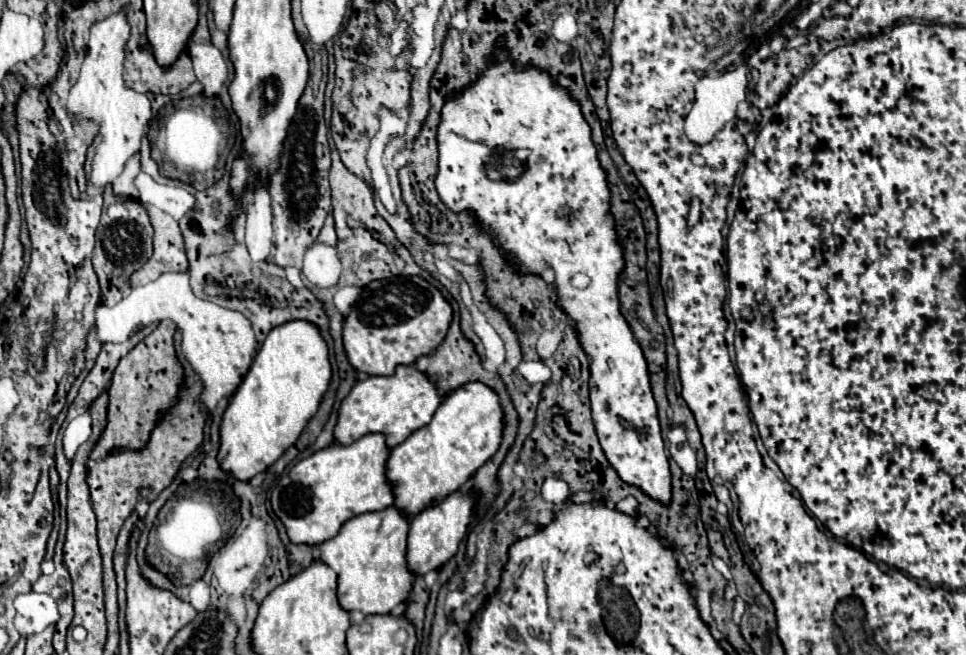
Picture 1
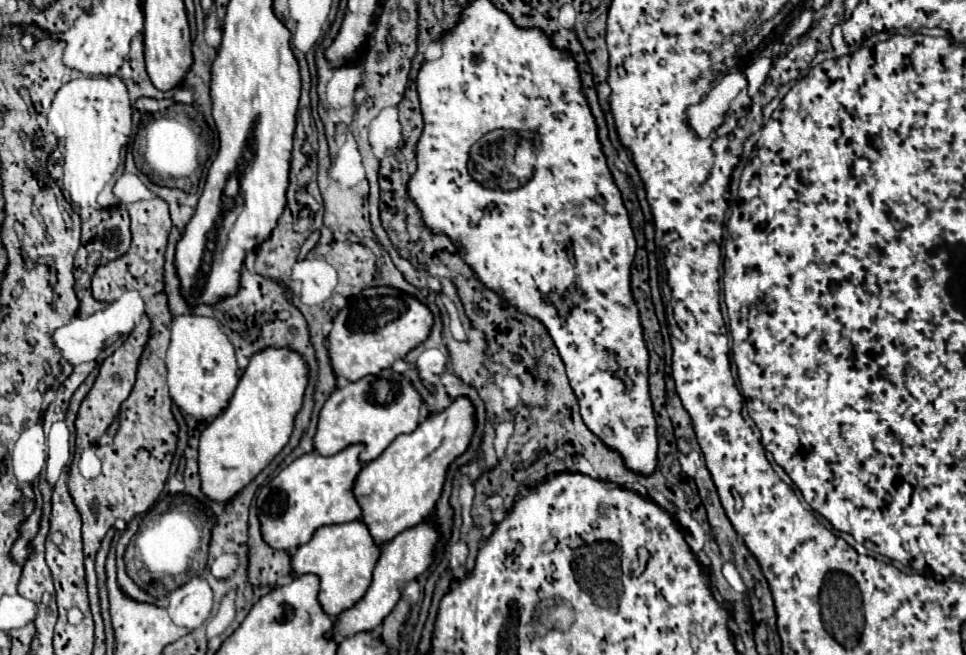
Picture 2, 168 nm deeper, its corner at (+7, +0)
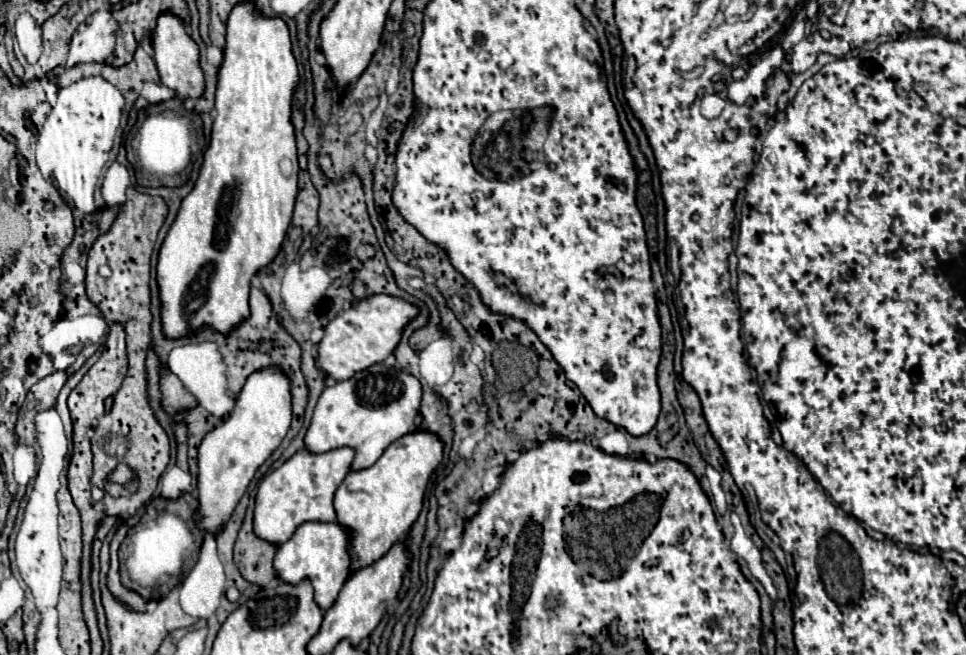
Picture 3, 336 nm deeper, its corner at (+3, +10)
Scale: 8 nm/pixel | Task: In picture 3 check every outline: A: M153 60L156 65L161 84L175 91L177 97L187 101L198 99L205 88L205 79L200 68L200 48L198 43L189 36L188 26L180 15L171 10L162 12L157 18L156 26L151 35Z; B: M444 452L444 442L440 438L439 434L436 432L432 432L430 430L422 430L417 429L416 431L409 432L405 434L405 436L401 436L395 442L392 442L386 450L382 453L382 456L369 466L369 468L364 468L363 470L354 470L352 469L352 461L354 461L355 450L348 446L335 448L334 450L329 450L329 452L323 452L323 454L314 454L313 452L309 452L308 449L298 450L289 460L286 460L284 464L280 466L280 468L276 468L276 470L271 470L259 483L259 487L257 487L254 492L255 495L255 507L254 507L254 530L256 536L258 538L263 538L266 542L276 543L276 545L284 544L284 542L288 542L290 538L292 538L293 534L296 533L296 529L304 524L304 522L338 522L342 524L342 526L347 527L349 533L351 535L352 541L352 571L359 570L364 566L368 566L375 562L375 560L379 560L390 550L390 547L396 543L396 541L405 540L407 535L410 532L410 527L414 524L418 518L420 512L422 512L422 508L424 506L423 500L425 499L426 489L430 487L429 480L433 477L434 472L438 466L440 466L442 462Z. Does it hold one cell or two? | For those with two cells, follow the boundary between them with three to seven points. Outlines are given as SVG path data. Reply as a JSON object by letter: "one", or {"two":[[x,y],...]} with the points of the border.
{"A":"one","B":{"two":[[351,468],[337,486],[333,495],[332,502],[337,520]]}}

